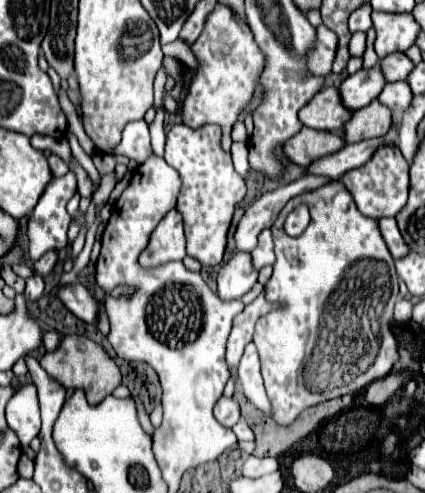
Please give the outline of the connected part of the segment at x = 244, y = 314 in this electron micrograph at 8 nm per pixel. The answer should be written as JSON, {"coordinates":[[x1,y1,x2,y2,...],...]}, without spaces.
{"coordinates":[[263,293,251,303,247,305,235,319,233,319,233,331,229,335,229,343,227,343,227,365,229,365,229,371,235,379,235,385,237,389,241,391,241,385,239,385,239,375,237,375,237,369,239,369,239,361,241,361,241,355,243,355,243,349,247,343,251,343,253,339,253,327,257,323,257,319,271,311,271,305,267,305]]}

